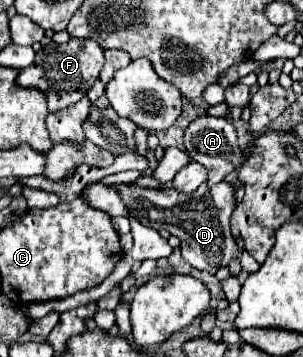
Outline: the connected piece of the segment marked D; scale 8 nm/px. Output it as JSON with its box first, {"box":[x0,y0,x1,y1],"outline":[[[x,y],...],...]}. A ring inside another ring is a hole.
{"box":[110,182,242,274],"outline":[[[218,182],[218,186],[212,188],[202,184],[194,194],[182,194],[174,188],[154,190],[132,184],[110,184],[110,186],[118,190],[132,218],[136,218],[144,226],[150,226],[154,230],[168,230],[172,236],[176,236],[180,240],[182,258],[192,268],[216,274],[218,268],[228,266],[234,258],[240,258],[242,252],[230,230],[230,218],[236,208],[236,198],[234,188],[228,182]]]}

